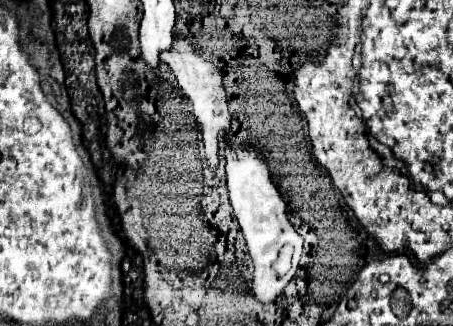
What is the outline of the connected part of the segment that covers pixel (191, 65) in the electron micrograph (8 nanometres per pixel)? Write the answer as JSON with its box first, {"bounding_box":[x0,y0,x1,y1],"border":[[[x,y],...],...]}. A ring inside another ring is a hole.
{"bounding_box":[161,41,231,171],"border":[[[175,41],[173,49],[169,53],[161,53],[163,63],[167,63],[177,77],[179,89],[187,101],[191,101],[193,117],[197,119],[197,125],[201,127],[201,137],[205,145],[205,157],[211,171],[219,167],[219,141],[225,137],[231,125],[231,113],[227,107],[227,95],[223,89],[223,75],[217,71],[217,67],[211,61],[203,61],[201,55],[187,43],[187,41]]]}

